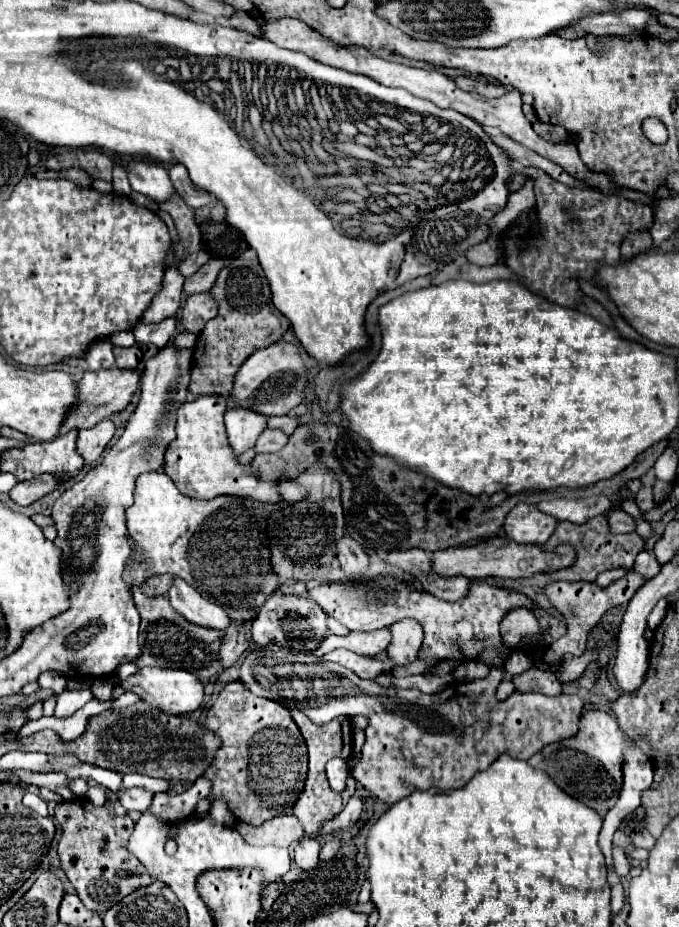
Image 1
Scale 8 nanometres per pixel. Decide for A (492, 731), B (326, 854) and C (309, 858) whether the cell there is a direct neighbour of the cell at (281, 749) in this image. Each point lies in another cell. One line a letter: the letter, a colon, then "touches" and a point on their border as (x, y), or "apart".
A: touches (264, 696)
B: apart
C: apart

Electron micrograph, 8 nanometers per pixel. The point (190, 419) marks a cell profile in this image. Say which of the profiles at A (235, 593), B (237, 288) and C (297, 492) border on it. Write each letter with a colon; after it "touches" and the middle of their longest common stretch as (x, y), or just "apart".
A: touches (209, 498)
B: touches (208, 394)
C: touches (278, 492)

